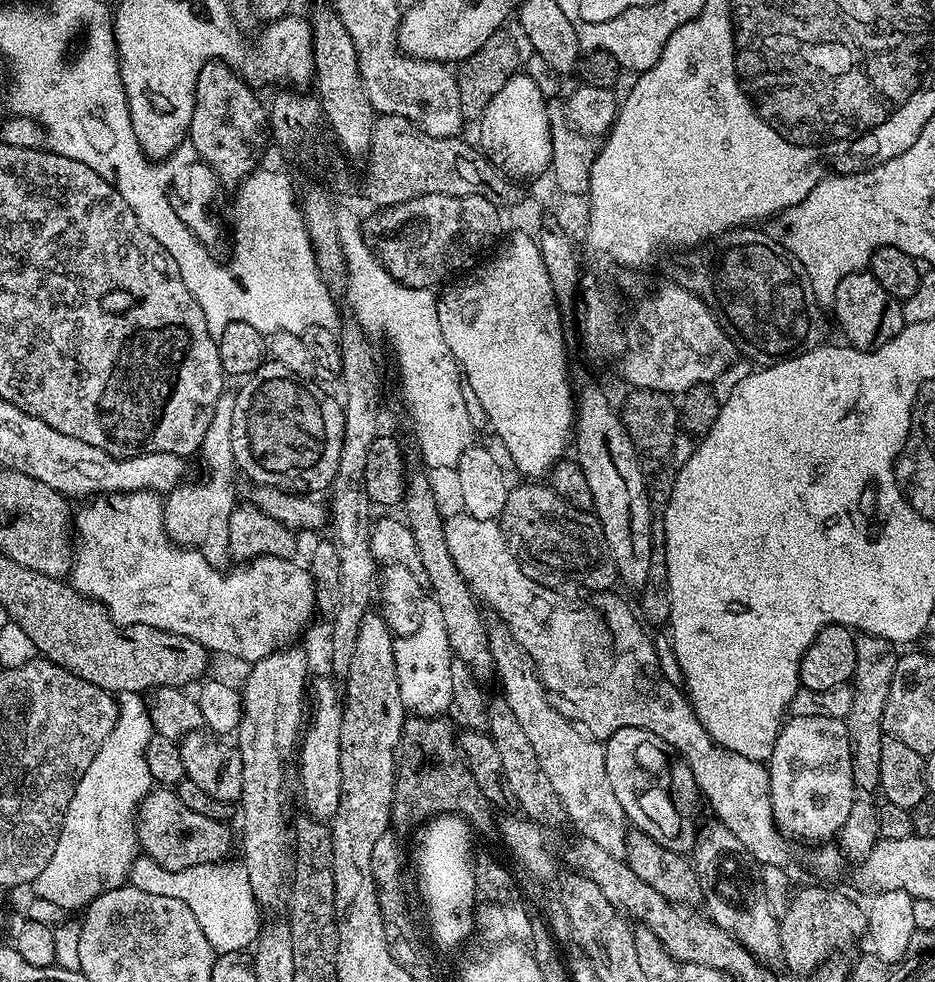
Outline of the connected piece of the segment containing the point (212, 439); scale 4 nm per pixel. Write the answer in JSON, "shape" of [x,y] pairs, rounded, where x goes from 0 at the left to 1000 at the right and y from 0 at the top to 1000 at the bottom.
{"shape":[[[241,401],[233,405],[233,413],[229,413],[229,426],[225,426],[220,446],[212,461],[212,467],[218,471],[218,493],[194,491],[173,509],[175,538],[181,547],[194,556],[204,556],[211,559],[220,569],[232,576],[239,575],[240,569],[245,569],[246,523],[255,512],[255,506],[248,495],[248,484],[253,484],[255,481],[248,453],[251,408],[251,402]]]}

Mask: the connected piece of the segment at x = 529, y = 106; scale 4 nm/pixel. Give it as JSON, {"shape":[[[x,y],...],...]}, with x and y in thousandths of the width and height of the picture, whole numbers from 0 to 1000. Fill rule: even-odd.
{"shape":[[[553,75],[543,80],[541,88],[537,88],[537,92],[533,92],[528,100],[524,100],[524,108],[520,108],[520,112],[513,118],[511,129],[513,129],[512,154],[521,159],[525,167],[544,180],[571,179],[567,181],[578,181],[575,179],[581,175],[583,178],[589,172],[590,122],[588,117],[586,118],[586,106],[582,103],[582,94],[573,87],[571,78]]]}

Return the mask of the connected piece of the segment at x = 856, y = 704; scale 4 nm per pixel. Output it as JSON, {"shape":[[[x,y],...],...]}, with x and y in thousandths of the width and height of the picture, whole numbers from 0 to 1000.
{"shape":[[[927,646],[916,648],[916,670],[913,686],[910,690],[910,696],[913,698],[911,703],[913,715],[909,719],[909,727],[905,731],[905,736],[909,752],[909,768],[911,769],[911,796],[924,809],[936,808],[941,801],[943,752],[948,747],[945,724],[959,671],[959,661],[949,652],[944,652],[942,648]]]}

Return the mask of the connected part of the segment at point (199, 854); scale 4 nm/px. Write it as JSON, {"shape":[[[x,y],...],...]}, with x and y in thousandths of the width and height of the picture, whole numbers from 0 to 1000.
{"shape":[[[167,800],[155,811],[150,818],[150,825],[145,828],[145,854],[153,869],[165,878],[169,878],[175,884],[182,886],[195,886],[196,884],[211,884],[213,880],[233,880],[241,875],[240,872],[250,864],[250,851],[244,848],[245,840],[237,835],[229,833],[216,833],[216,829],[207,829],[195,813],[183,801]]]}

